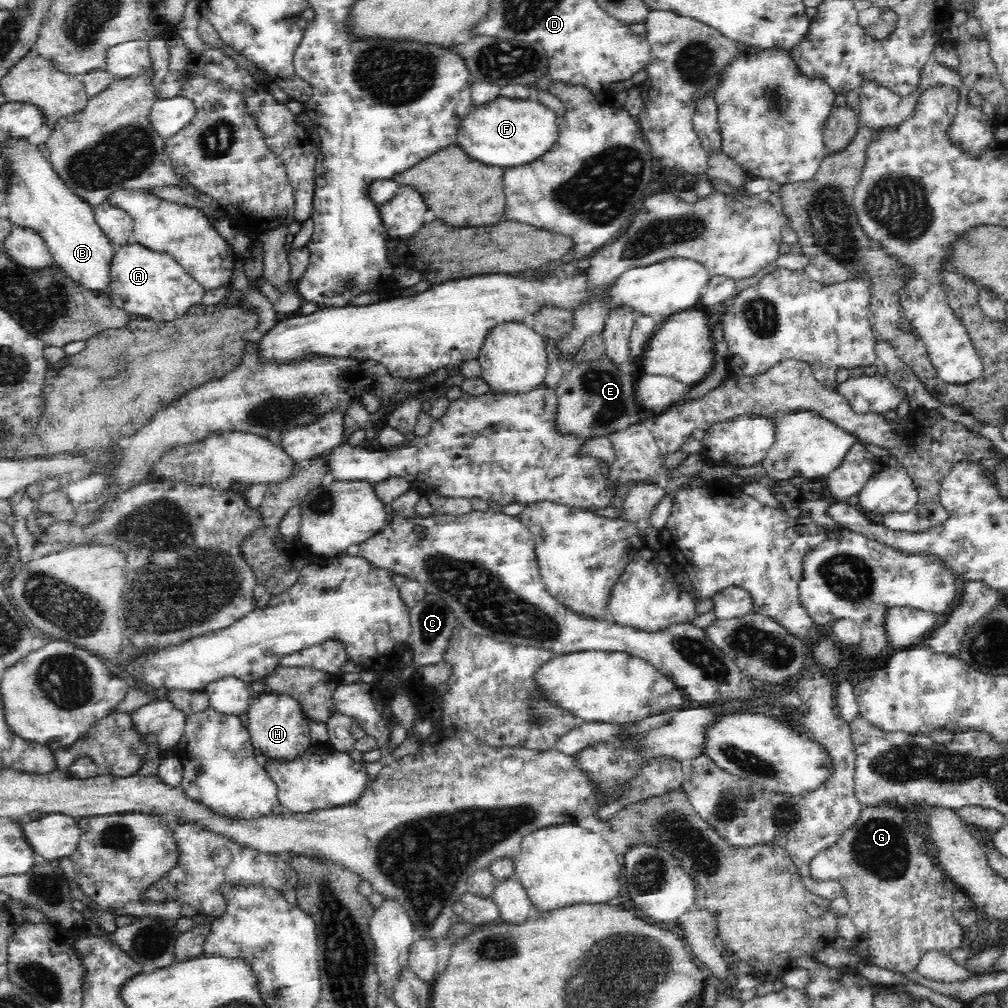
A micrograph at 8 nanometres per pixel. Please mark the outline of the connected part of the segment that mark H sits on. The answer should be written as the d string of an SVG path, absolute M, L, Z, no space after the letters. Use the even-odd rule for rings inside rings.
M263 692L248 704L244 714L248 731L250 731L253 746L262 759L273 762L294 761L307 753L312 745L308 717L301 708L299 701L288 694Z

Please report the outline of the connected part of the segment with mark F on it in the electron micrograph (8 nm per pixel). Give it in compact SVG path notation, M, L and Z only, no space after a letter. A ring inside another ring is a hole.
M499 96L472 106L460 119L455 145L473 161L494 166L532 162L548 150L557 137L559 116L540 101Z

